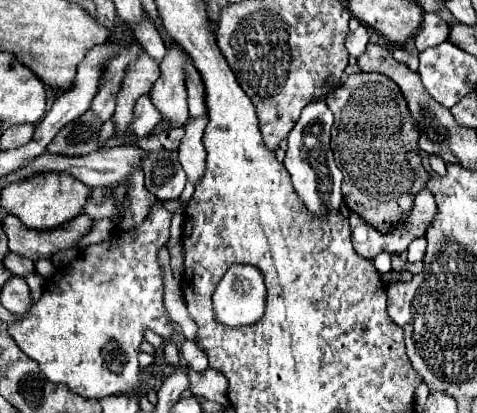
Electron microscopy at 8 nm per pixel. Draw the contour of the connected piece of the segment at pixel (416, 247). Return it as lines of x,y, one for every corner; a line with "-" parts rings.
425,238
413,240
413,242
409,244
409,248
407,248
407,258
409,258
409,262
419,262
419,260
423,260
425,248
427,248
427,240
425,240

